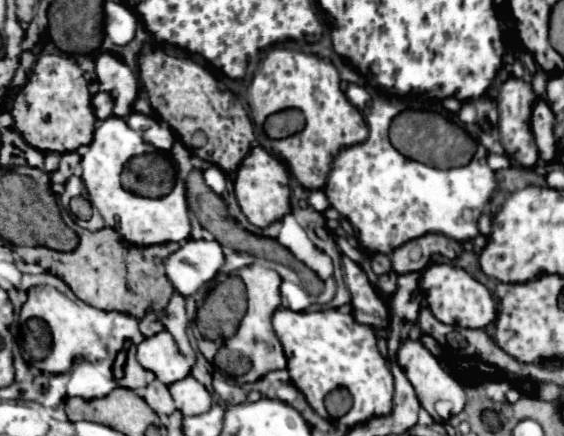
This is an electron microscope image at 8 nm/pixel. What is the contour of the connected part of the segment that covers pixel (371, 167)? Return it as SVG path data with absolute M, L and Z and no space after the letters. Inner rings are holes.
M350 85L346 97L364 115L370 135L364 143L336 155L324 193L330 205L352 223L362 249L390 253L426 233L440 233L460 243L476 239L480 235L478 217L496 189L494 171L486 163L488 151L478 145L478 155L466 167L434 171L434 167L406 159L388 141L390 121L406 109L404 99L382 97L360 85Z

